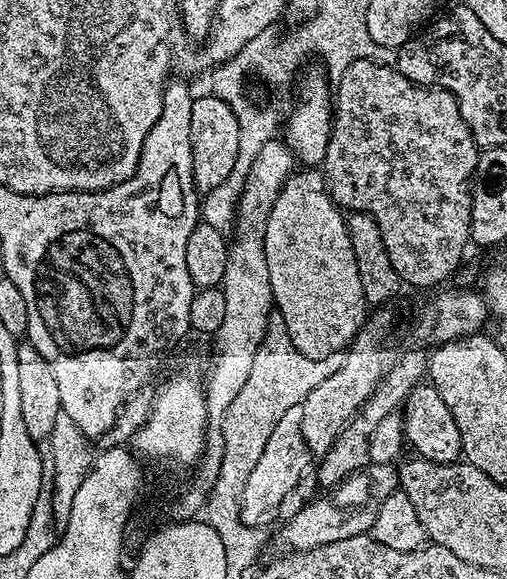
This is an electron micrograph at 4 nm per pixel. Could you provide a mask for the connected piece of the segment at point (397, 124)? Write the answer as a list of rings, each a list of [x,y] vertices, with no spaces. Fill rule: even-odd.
[[[374,60],[358,61],[356,62],[356,64],[349,66],[347,72],[344,72],[338,78],[338,84],[340,84],[340,86],[338,86],[337,89],[335,86],[334,89],[334,116],[332,119],[332,134],[330,135],[330,139],[328,140],[326,155],[324,156],[324,163],[322,166],[322,173],[326,178],[326,191],[332,197],[333,206],[339,207],[341,210],[347,211],[348,213],[368,213],[371,215],[371,217],[374,219],[374,223],[378,223],[378,231],[382,231],[382,243],[386,243],[386,255],[390,255],[390,263],[394,263],[394,271],[398,271],[401,282],[403,282],[405,286],[417,285],[417,287],[420,289],[429,288],[428,290],[431,290],[433,287],[443,286],[445,284],[445,282],[443,283],[443,281],[446,280],[447,277],[450,276],[456,268],[459,267],[460,260],[462,260],[464,257],[464,252],[466,252],[467,249],[470,249],[470,238],[472,235],[472,232],[470,231],[470,223],[472,222],[472,220],[470,219],[470,211],[472,210],[472,194],[470,192],[470,182],[472,176],[476,174],[476,164],[478,163],[478,159],[480,158],[481,154],[481,150],[478,148],[476,141],[472,137],[470,127],[466,127],[466,123],[462,119],[460,108],[458,107],[458,103],[456,102],[456,96],[450,91],[446,91],[445,89],[438,89],[426,85],[416,85],[410,79],[403,77],[403,75],[400,74],[398,70],[391,64],[377,63]]]

